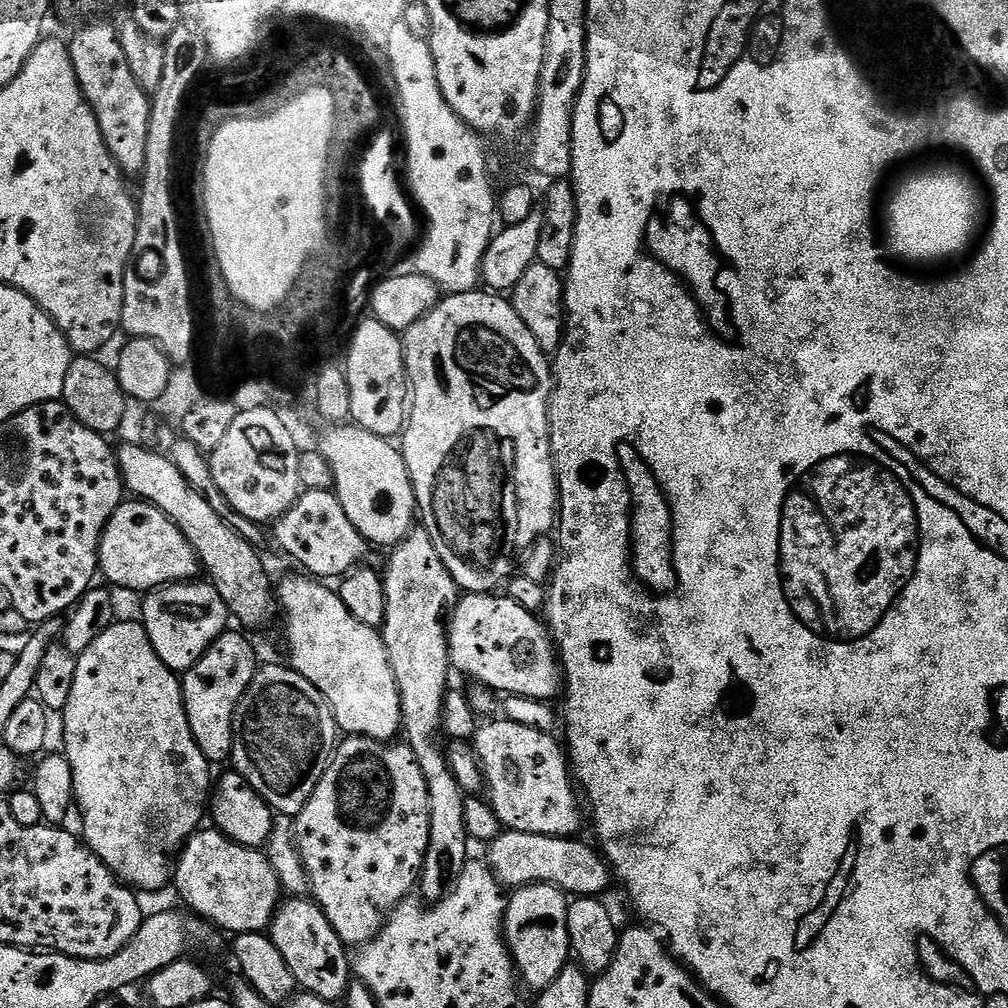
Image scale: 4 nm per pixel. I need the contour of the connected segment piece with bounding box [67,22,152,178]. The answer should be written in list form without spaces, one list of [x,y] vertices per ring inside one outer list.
[[[100,22],[85,23],[88,25],[78,29],[72,40],[67,41],[70,62],[114,162],[125,177],[139,177],[146,166],[146,137],[150,134],[152,101],[126,62],[117,25],[96,23]]]

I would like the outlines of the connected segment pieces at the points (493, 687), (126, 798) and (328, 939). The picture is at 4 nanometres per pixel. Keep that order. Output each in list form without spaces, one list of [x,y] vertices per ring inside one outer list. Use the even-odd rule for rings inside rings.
[[[474,592],[464,594],[457,599],[454,607],[451,609],[450,615],[446,620],[446,635],[448,637],[448,662],[453,669],[456,668],[464,676],[476,680],[477,685],[483,686],[496,694],[507,694],[510,696],[525,696],[531,700],[542,700],[545,702],[555,701],[556,691],[562,688],[562,672],[558,667],[557,657],[554,655],[554,644],[550,639],[550,632],[542,623],[541,617],[534,612],[527,612],[522,606],[518,606],[518,602],[511,600],[507,594],[489,594],[487,592]]]
[[[121,619],[113,622],[106,631],[98,634],[94,642],[76,661],[74,674],[74,690],[70,690],[70,702],[66,702],[62,713],[64,719],[64,748],[62,754],[70,762],[70,770],[74,770],[74,804],[80,808],[80,820],[84,823],[82,839],[91,848],[92,853],[102,861],[116,876],[117,880],[128,885],[133,890],[156,892],[173,883],[174,865],[188,839],[201,827],[200,824],[210,808],[210,793],[214,787],[213,769],[208,759],[198,750],[198,742],[190,730],[188,715],[184,709],[184,689],[177,673],[171,672],[154,654],[154,646],[150,646],[150,638],[146,634],[143,623]]]
[[[300,896],[283,901],[270,925],[270,935],[303,991],[314,993],[316,997],[332,1003],[338,1002],[338,999],[341,1001],[347,995],[352,982],[349,951],[315,901]]]

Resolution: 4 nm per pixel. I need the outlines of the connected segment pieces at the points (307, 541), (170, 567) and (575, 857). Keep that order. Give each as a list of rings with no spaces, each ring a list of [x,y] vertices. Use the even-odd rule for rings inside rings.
[[[303,491],[288,513],[275,521],[270,536],[292,560],[301,564],[303,571],[313,578],[328,582],[331,576],[343,578],[367,565],[370,545],[364,535],[346,518],[346,510],[336,494],[326,491]]]
[[[139,498],[122,502],[108,519],[104,533],[100,535],[98,568],[102,576],[109,580],[109,585],[117,584],[139,594],[147,594],[166,584],[195,581],[199,577],[196,575],[202,572],[200,560],[190,542],[186,542],[186,534],[182,534],[182,530],[178,530],[178,526],[174,526],[162,510]]]
[[[506,830],[487,845],[486,863],[501,885],[512,890],[528,884],[552,884],[576,898],[596,898],[614,884],[614,873],[603,855],[593,845],[592,848],[580,838]]]

